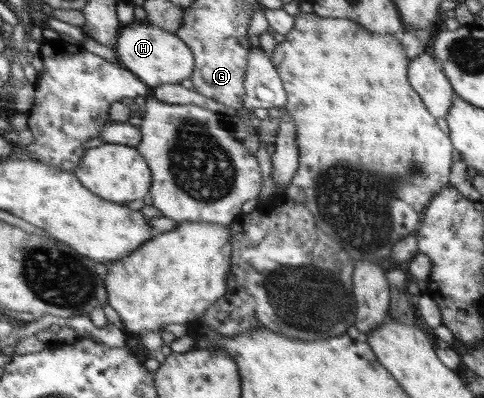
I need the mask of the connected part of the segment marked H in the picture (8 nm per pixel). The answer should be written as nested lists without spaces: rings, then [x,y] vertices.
[[[134,21],[123,25],[116,39],[116,46],[120,64],[152,88],[164,85],[165,82],[180,83],[185,78],[190,78],[195,70],[195,57],[191,47],[178,35],[151,23]]]

